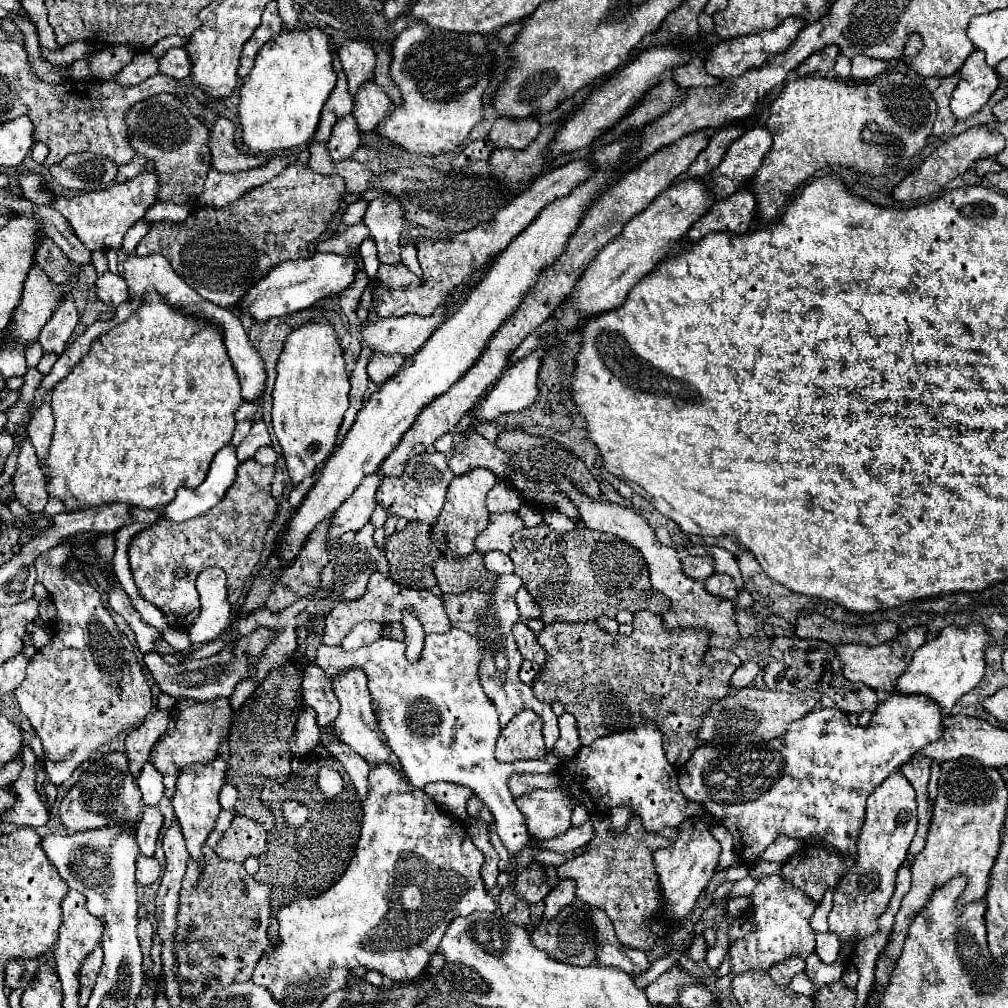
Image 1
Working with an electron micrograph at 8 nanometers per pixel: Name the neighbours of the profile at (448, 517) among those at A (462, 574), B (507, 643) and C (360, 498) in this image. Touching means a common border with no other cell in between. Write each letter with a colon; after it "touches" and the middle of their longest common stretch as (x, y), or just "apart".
A: touches (459, 556)
B: apart
C: apart

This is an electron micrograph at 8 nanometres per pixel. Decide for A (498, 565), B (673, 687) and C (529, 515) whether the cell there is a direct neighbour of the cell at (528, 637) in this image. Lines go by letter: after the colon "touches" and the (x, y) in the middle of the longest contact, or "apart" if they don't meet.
A: apart
B: touches (543, 649)
C: apart

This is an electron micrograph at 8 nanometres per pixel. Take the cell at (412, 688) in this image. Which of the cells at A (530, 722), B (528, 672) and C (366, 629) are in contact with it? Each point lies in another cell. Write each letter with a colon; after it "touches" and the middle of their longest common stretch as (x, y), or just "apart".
A: touches (515, 760)
B: apart
C: touches (361, 646)

